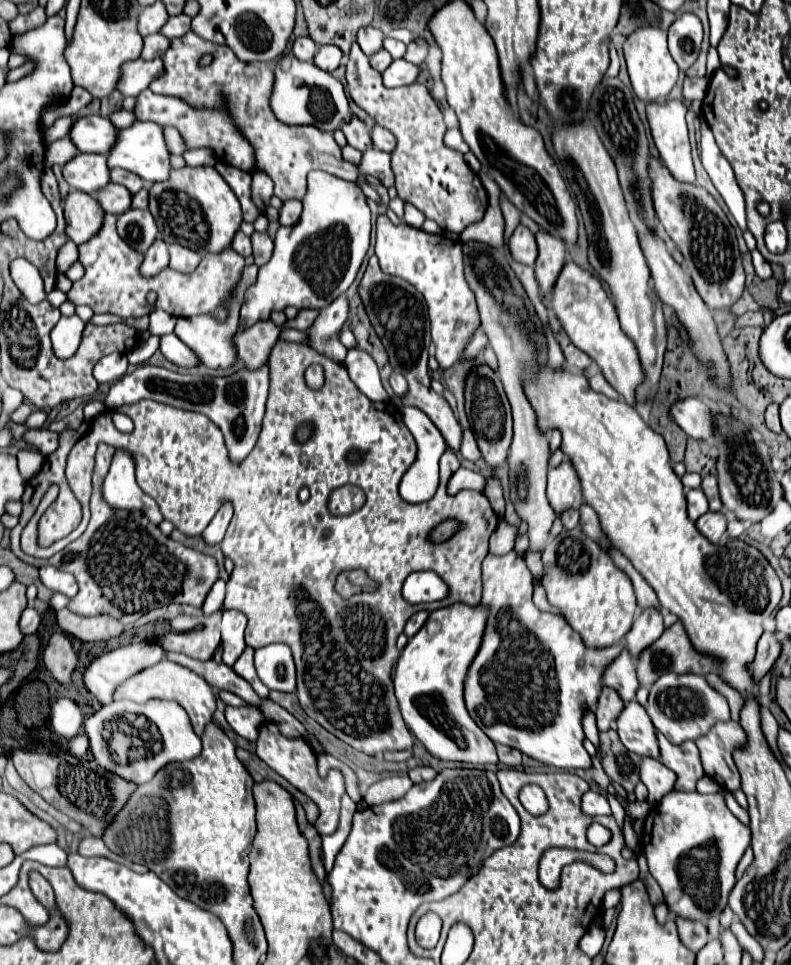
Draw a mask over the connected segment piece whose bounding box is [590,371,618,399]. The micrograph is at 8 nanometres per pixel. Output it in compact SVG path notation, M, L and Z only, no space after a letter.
M596 371L596 373L590 377L590 387L592 387L596 393L606 395L608 399L618 399L618 393L614 393L614 389L610 389L608 381L602 377L600 371Z

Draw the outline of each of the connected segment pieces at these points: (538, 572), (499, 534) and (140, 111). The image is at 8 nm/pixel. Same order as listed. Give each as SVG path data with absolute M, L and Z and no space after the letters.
M526 551L524 553L524 557L526 557L526 565L528 565L528 569L532 571L532 575L536 575L536 577L540 577L542 579L542 561L540 561L540 551Z
M502 519L498 523L498 527L496 527L496 531L490 536L489 553L503 555L512 551L514 549L514 537L516 537L516 533L518 533L518 529Z
M146 89L136 97L134 115L136 115L136 121L152 121L152 123L158 123L160 127L168 127L168 125L176 127L180 131L188 151L200 149L200 147L212 149L218 159L216 171L224 177L224 181L230 185L230 189L242 203L244 221L252 223L260 215L258 207L250 199L252 181L250 181L250 173L246 173L246 171L250 171L250 165L254 165L254 155L250 153L250 147L246 145L246 141L242 141L242 135L234 129L234 125L230 123L230 117L222 109L190 109L190 105L186 105L182 99L178 101L176 97L154 95L150 89Z

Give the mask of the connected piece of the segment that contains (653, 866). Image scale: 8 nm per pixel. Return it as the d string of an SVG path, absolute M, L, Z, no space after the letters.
M672 791L646 817L642 831L642 851L650 875L664 891L668 909L698 921L720 915L726 907L728 893L736 883L736 865L748 845L750 827L728 811L722 791L714 795Z

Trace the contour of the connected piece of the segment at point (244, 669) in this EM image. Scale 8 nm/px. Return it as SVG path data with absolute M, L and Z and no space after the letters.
M246 647L244 653L240 655L240 659L234 663L234 671L236 671L240 677L244 677L260 697L268 697L268 689L266 689L266 685L262 685L262 681L258 679L252 657L254 657L254 649L252 649L252 647Z

